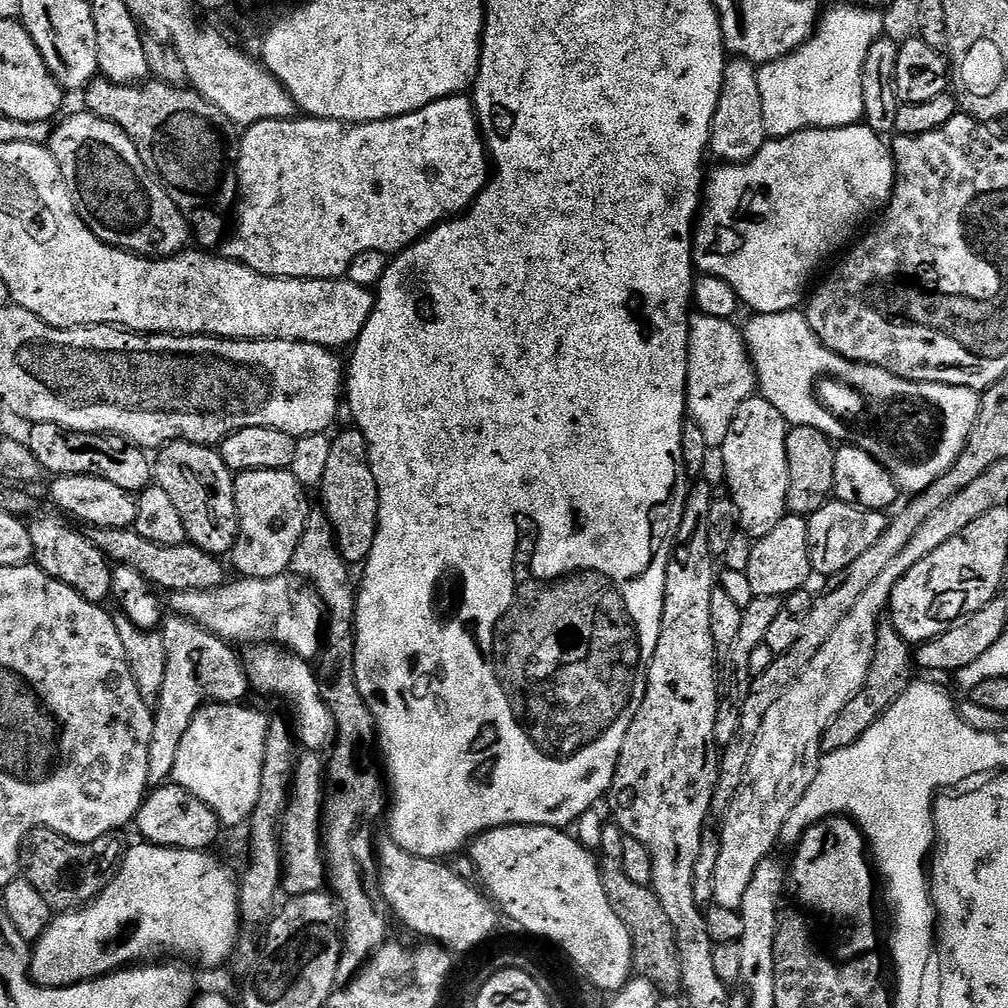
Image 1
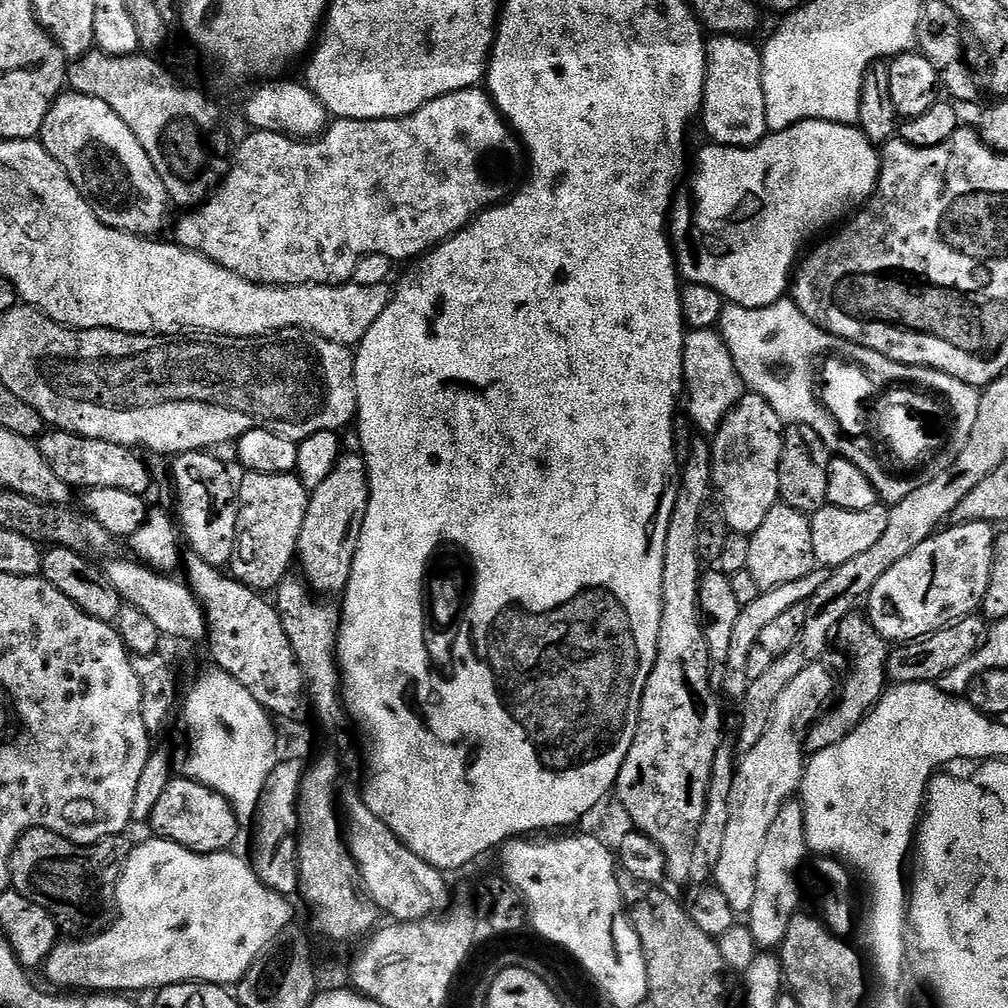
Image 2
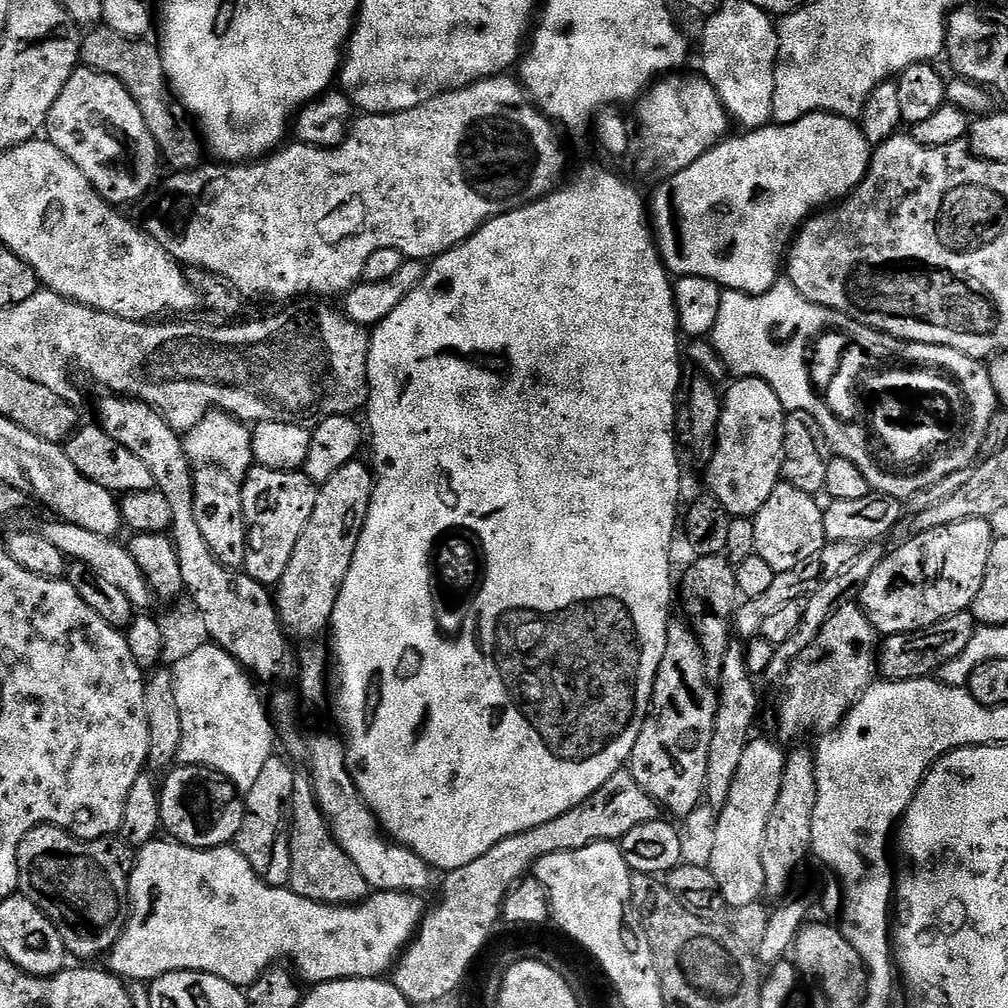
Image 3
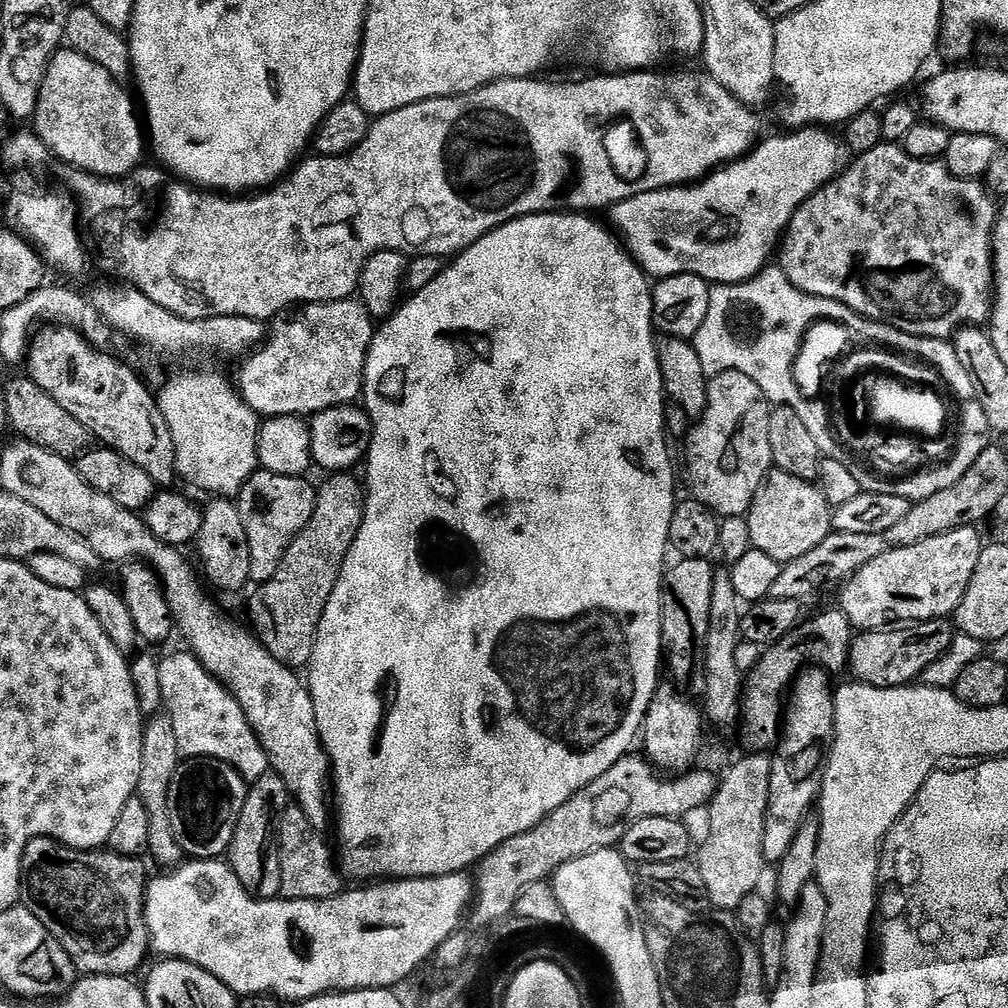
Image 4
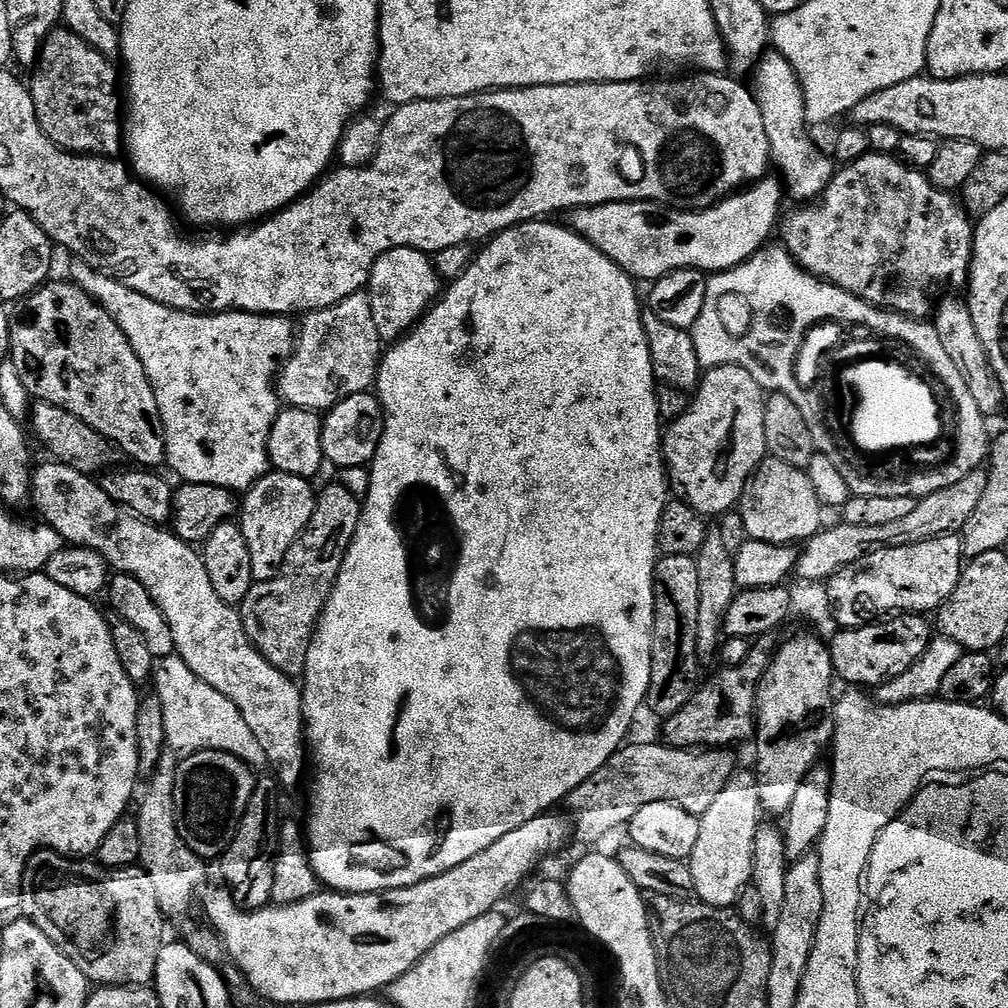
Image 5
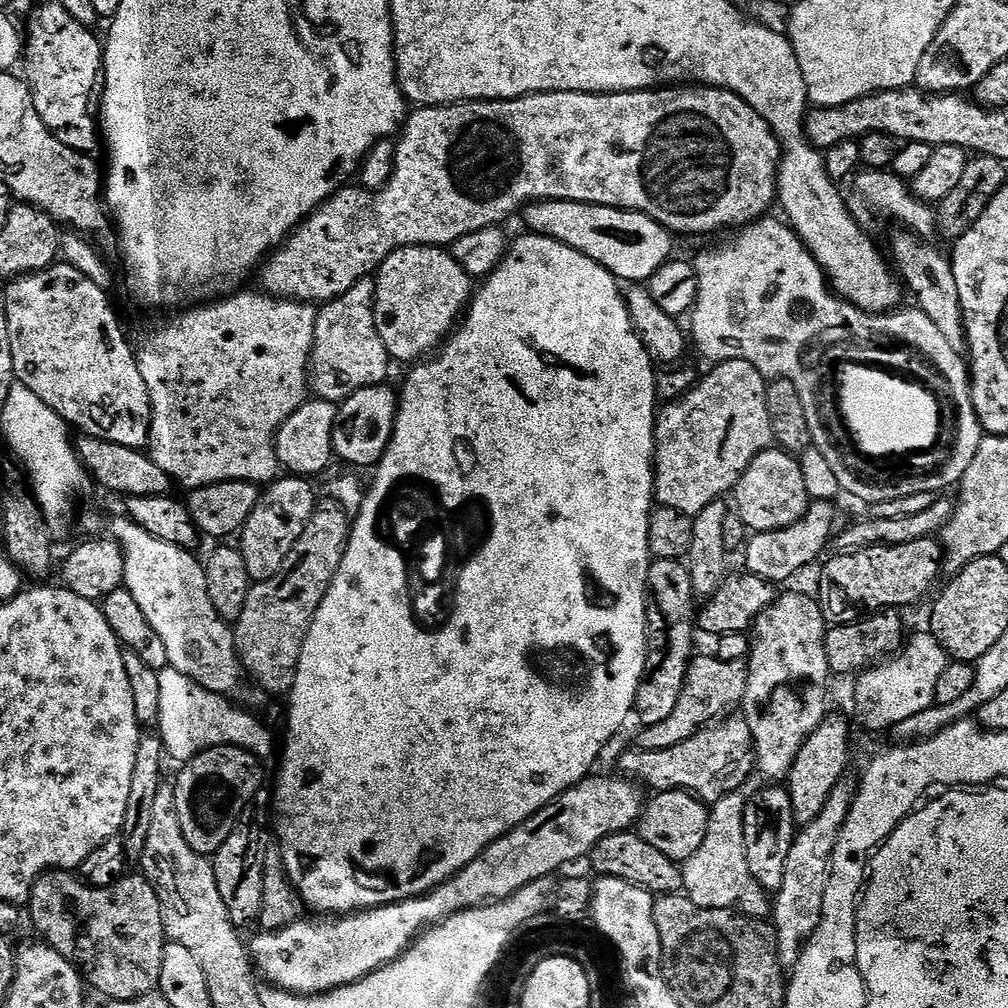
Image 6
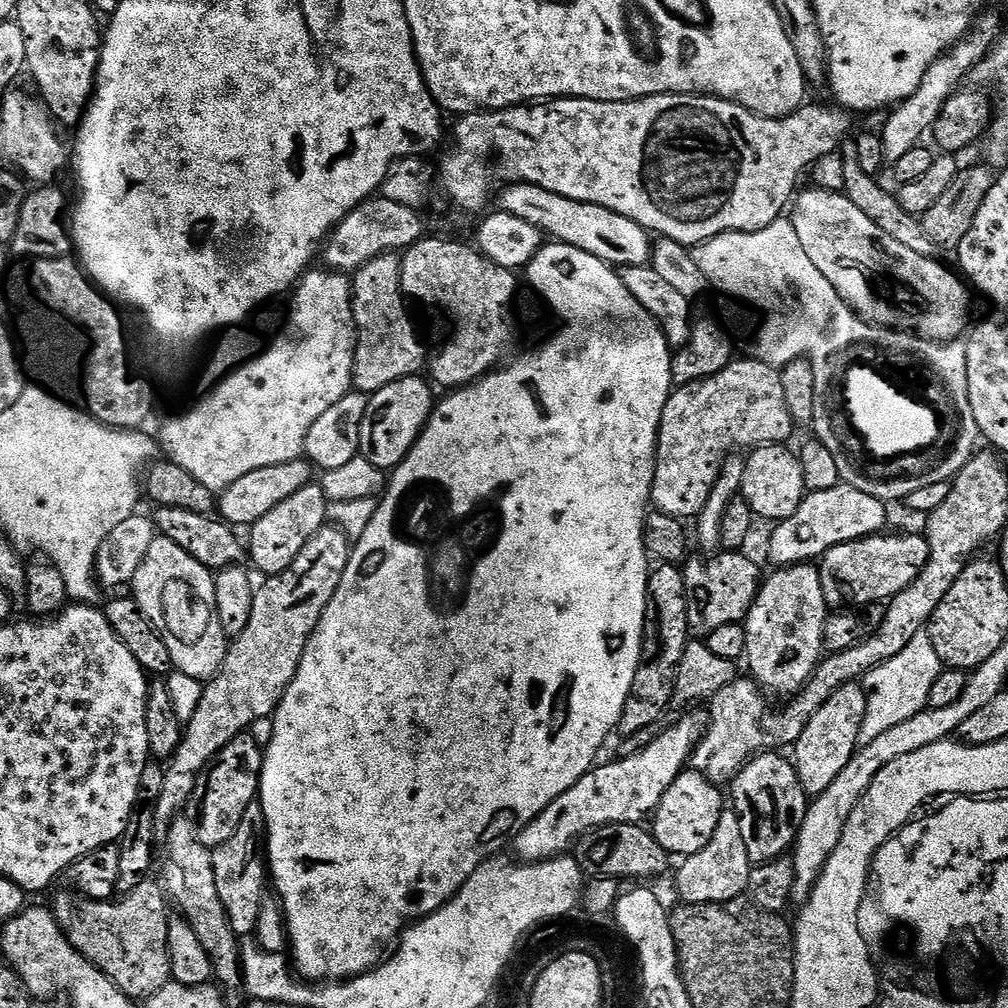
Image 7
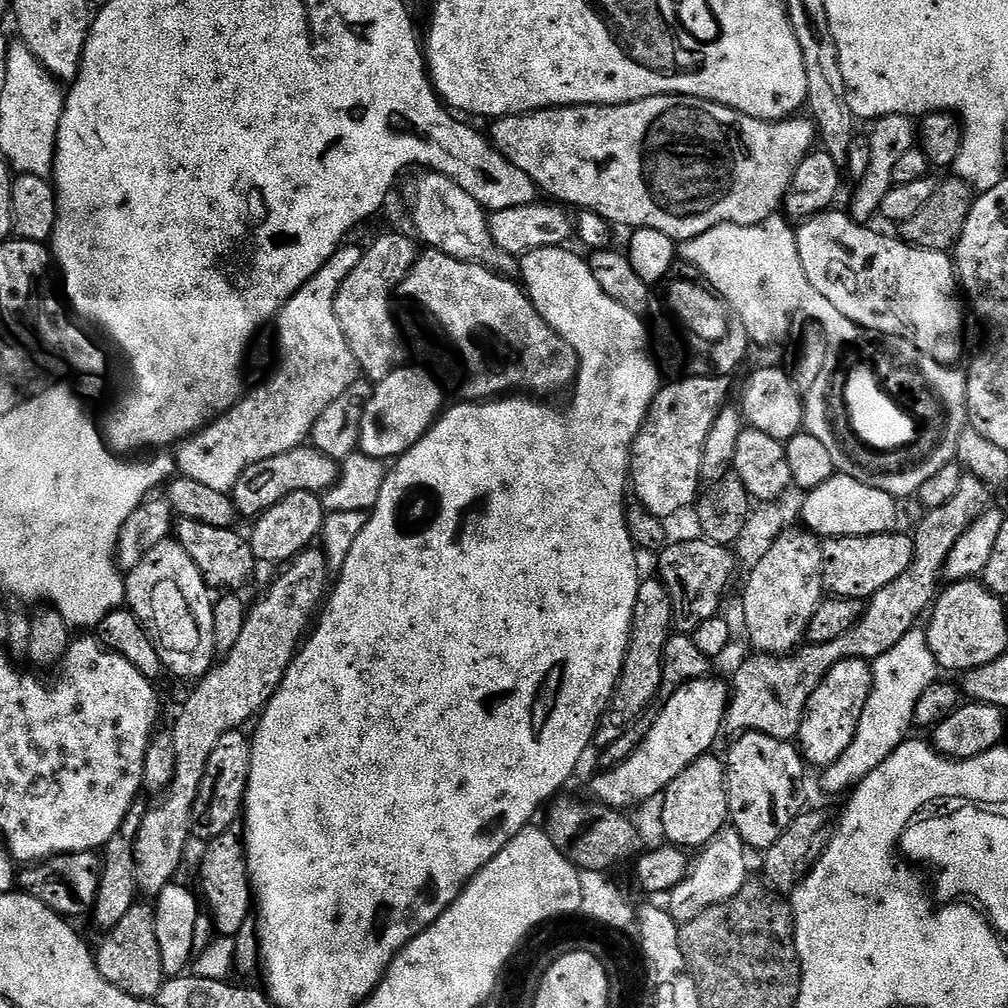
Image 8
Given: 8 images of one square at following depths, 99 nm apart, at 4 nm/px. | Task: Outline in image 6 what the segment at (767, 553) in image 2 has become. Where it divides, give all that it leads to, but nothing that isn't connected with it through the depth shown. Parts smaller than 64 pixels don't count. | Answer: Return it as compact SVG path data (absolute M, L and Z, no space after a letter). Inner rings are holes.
M779 446L767 448L756 455L736 485L735 496L735 511L739 512L744 527L752 534L794 526L808 513L810 507L808 483L800 469L799 459Z

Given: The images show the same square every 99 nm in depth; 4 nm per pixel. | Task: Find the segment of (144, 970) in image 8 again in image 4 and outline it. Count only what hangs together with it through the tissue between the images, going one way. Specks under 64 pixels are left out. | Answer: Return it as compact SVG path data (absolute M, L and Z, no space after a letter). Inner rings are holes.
M39 836L28 843L20 859L20 900L22 901L23 907L29 908L34 914L34 918L38 918L38 922L42 922L42 926L46 926L46 930L50 930L50 934L54 934L54 938L64 947L66 954L81 973L90 976L131 977L133 974L136 974L132 972L139 970L140 963L144 960L144 954L148 954L150 950L148 927L146 926L146 918L144 917L146 887L144 862L143 859L135 856L119 856L118 853L111 850L81 850L78 848L70 848L67 844L59 844L57 840L52 840L48 836Z

